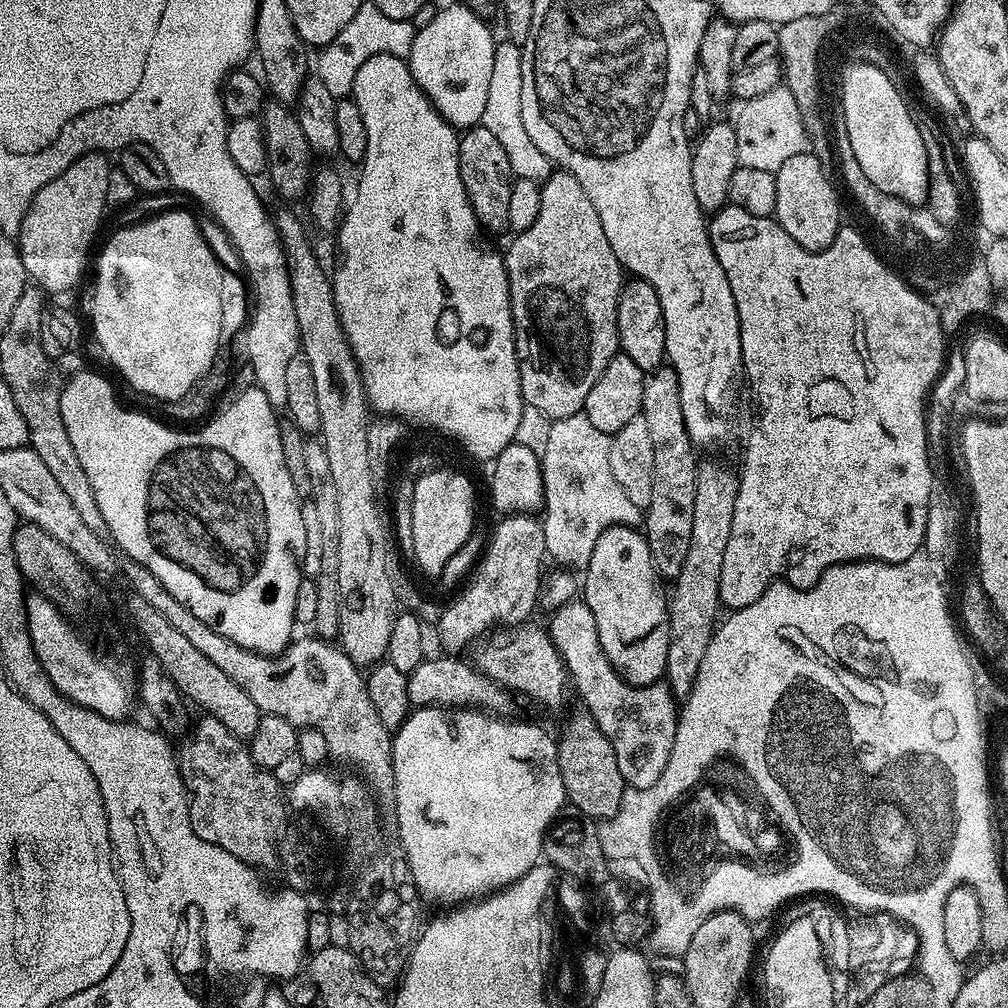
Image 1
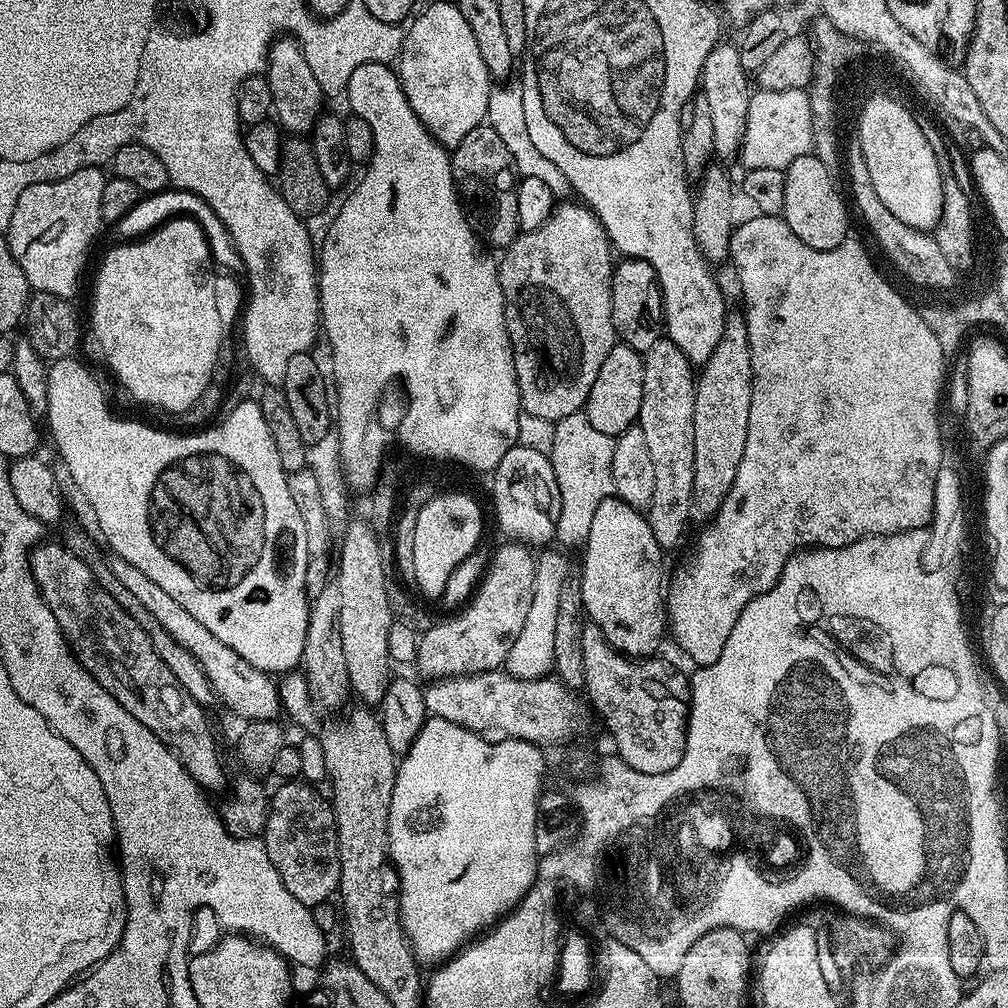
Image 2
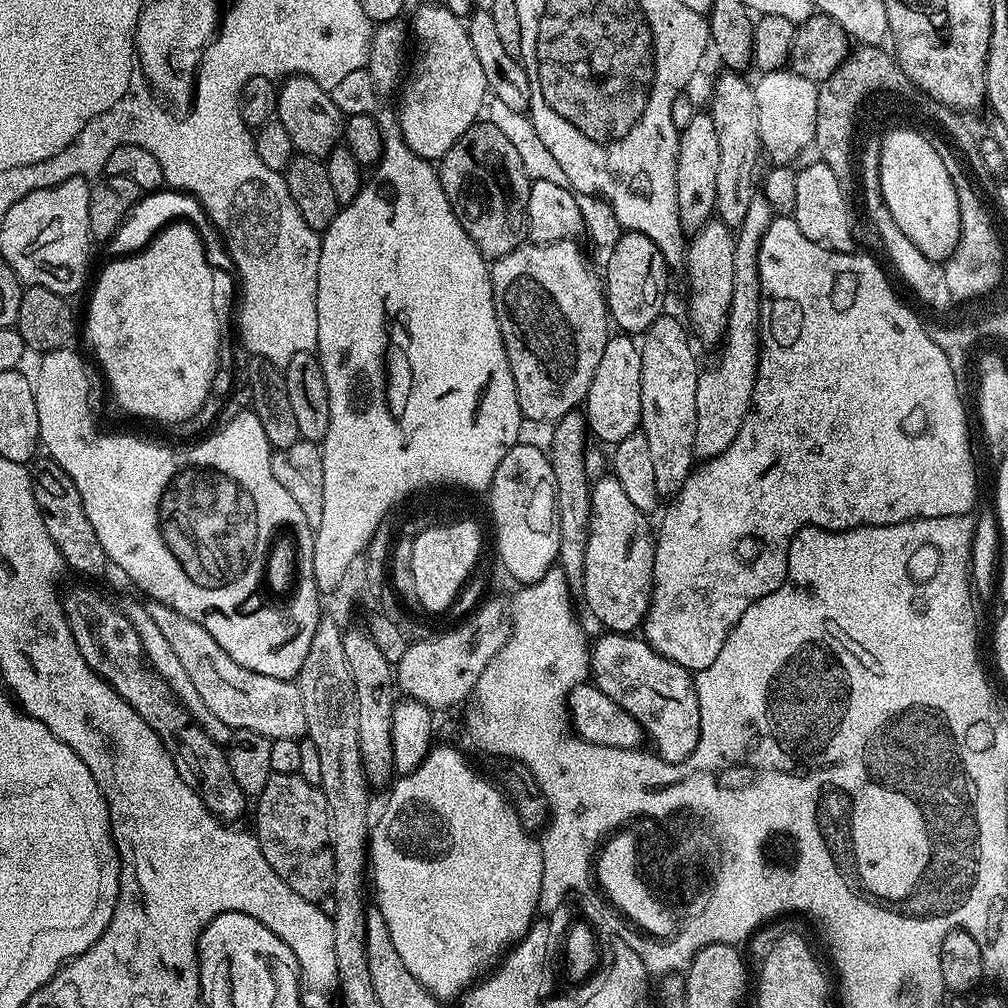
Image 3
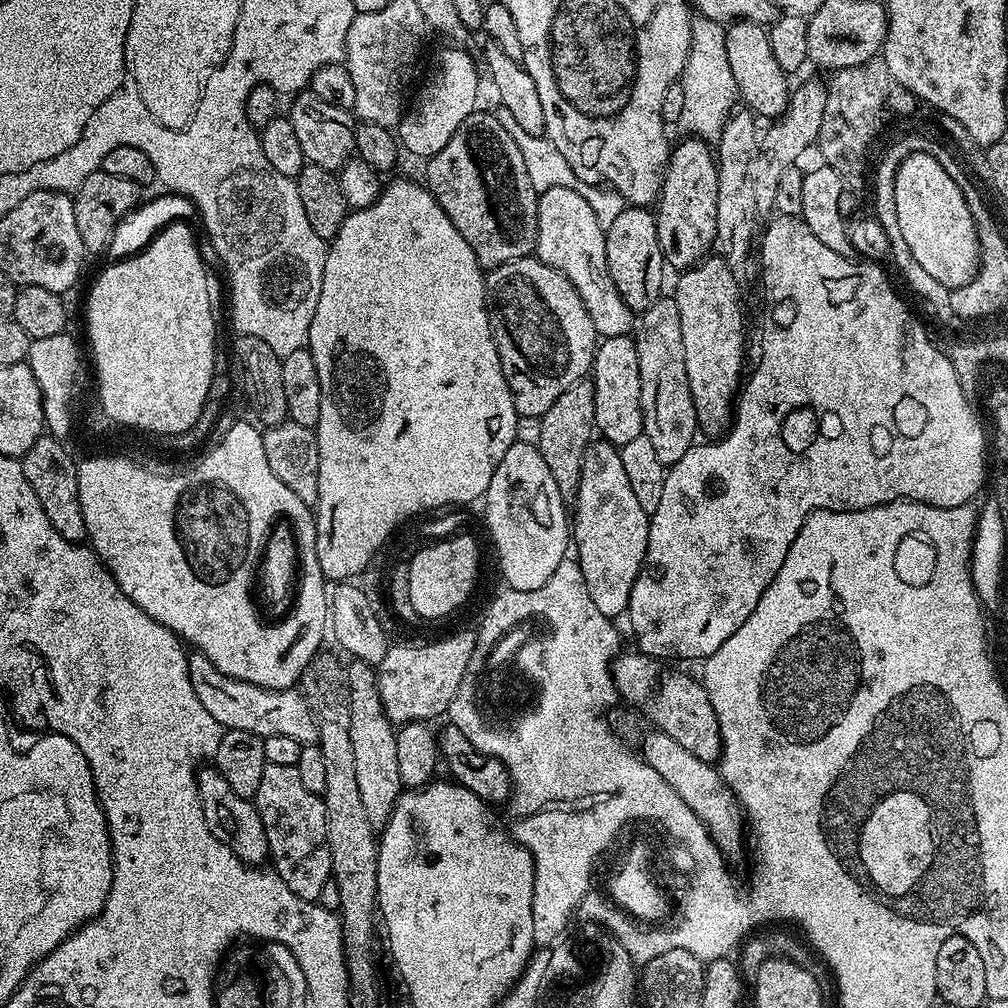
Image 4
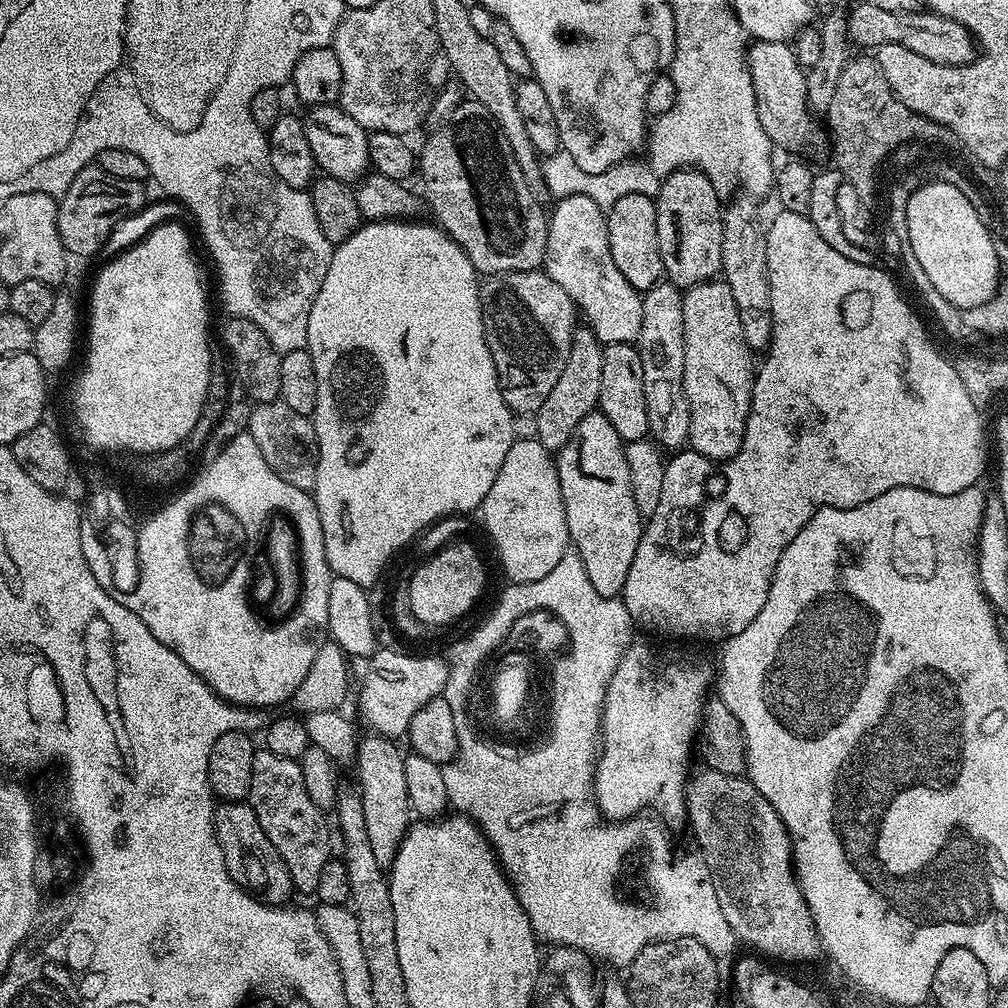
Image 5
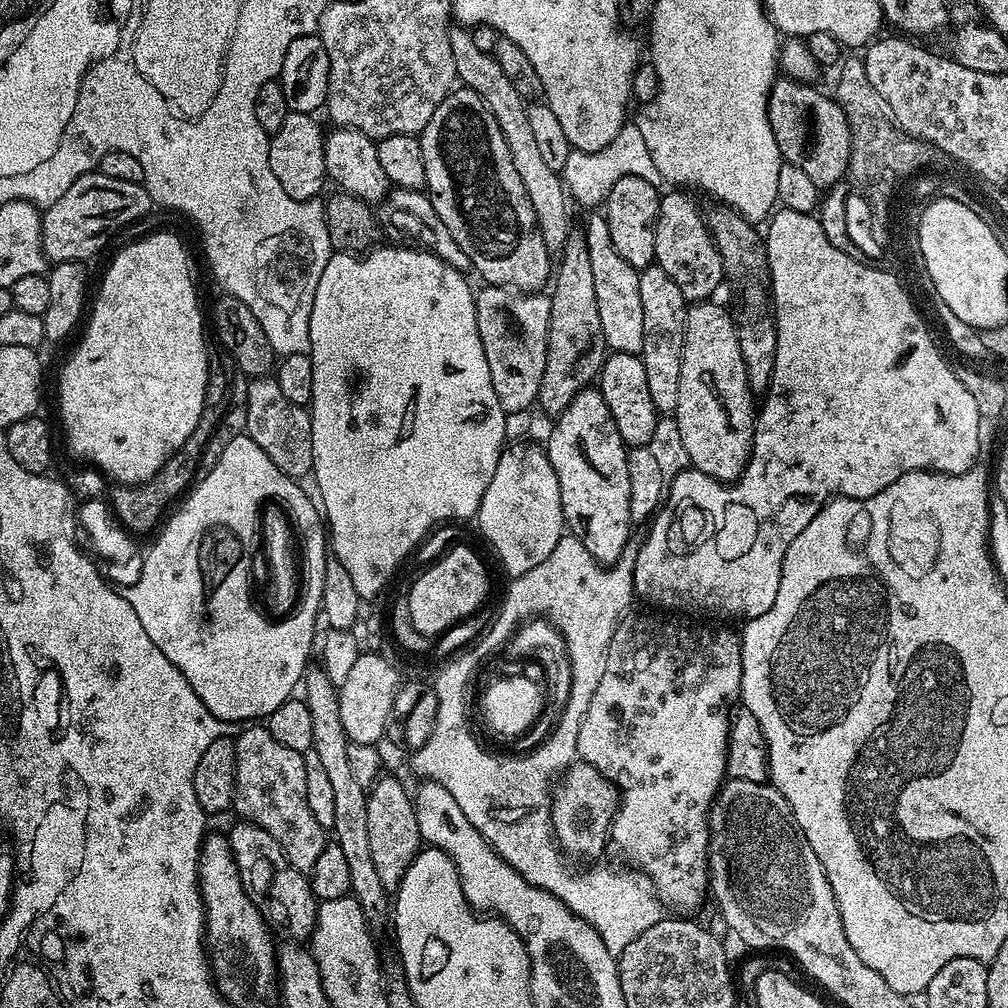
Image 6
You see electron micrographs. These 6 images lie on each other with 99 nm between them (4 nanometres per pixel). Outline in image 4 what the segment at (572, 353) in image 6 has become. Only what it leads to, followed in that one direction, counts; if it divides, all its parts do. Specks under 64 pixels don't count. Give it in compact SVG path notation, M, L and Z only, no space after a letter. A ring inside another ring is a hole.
M591 379L574 382L561 394L540 417L542 438L538 445L546 467L562 494L565 505L575 505L578 484L582 478L584 452L593 443L596 423L594 422L594 386Z

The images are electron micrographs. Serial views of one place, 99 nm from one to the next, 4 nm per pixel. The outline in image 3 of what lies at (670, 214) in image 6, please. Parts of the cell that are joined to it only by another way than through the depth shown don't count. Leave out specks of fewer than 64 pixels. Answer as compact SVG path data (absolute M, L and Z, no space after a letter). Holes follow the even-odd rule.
M696 110L686 128L679 131L676 185L678 186L678 218L685 233L695 234L716 211L716 183L718 182L718 126L714 126L711 111Z

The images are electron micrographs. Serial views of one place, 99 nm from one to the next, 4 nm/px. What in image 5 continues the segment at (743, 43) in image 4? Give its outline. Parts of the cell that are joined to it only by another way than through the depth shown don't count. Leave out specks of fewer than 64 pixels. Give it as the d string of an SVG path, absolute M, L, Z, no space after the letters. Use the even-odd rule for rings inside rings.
M757 40L749 43L746 55L762 130L766 130L777 149L789 148L792 151L789 153L800 154L803 148L810 147L819 138L820 128L816 125L817 117L808 107L805 69L800 67L796 55L792 53L791 43Z

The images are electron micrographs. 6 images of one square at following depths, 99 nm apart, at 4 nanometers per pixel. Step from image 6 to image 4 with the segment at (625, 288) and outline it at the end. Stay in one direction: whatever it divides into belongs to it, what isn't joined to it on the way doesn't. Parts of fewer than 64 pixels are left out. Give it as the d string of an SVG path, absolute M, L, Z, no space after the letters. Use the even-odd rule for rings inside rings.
M554 186L539 193L538 226L536 227L536 247L534 255L543 264L557 268L578 290L578 298L582 298L582 306L586 306L586 314L590 314L590 322L594 322L597 337L627 336L634 328L634 314L626 302L622 302L622 294L618 294L618 286L614 286L614 278L610 278L610 270L606 266L606 229L598 222L594 210L590 210L590 202L578 194L576 188Z

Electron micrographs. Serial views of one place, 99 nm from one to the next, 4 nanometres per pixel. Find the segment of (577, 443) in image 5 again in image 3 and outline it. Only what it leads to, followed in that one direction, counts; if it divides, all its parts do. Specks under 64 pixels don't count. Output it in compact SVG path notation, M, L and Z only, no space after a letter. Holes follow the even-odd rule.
M605 474L592 484L592 513L590 514L590 526L588 527L588 545L586 546L586 574L584 575L584 595L583 603L588 603L590 611L596 615L596 620L610 632L622 632L632 634L644 623L644 615L648 612L648 607L652 601L652 579L654 578L654 554L656 553L656 542L654 539L654 528L648 525L649 517L634 502L630 502L630 497L622 490L622 482L618 482L616 477Z

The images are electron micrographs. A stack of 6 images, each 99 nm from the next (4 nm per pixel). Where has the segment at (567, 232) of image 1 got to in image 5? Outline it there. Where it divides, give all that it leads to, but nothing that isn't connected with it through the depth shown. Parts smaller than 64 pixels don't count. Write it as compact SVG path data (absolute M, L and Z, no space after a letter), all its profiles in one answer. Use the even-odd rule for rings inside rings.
M537 270L535 272L501 272L489 275L480 285L480 309L482 310L482 322L484 323L484 337L490 346L490 354L494 358L494 366L500 379L500 389L506 406L513 414L518 412L535 414L542 406L542 402L546 402L546 397L549 396L550 390L554 390L558 378L562 375L562 370L566 370L566 362L570 358L570 350L572 349L572 338L578 328L578 325L576 325L576 316L578 320L576 305L572 303L570 294L566 294L566 290L562 290L562 286L558 286L558 282L554 282L554 278L547 276L543 270Z

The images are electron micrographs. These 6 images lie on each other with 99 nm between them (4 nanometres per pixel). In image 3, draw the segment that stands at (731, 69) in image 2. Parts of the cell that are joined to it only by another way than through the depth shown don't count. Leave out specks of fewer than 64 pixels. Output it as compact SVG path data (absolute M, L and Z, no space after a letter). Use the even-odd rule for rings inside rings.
M731 70L721 71L716 85L712 88L712 105L710 111L714 118L714 126L718 126L718 182L716 183L716 211L715 215L723 224L739 226L742 218L746 218L746 210L750 206L754 189L752 183L757 183L756 159L761 159L760 135L758 134L758 102L756 89L751 83L747 84L741 73Z

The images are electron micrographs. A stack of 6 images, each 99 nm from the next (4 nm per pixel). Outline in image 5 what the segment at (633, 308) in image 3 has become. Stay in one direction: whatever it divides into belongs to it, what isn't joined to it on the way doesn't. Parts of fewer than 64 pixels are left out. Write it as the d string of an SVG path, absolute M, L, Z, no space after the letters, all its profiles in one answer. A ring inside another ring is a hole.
M625 194L618 198L614 206L607 209L608 237L610 238L610 254L614 258L614 266L643 294L653 286L661 283L664 276L662 254L658 250L658 222L656 221L656 201L646 194Z

